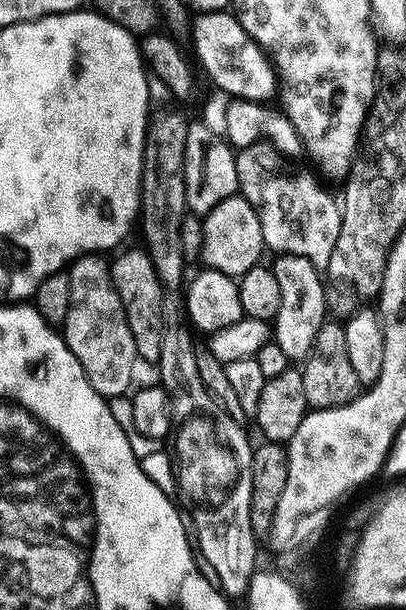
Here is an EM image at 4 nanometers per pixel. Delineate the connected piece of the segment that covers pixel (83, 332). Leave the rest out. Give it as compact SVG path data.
M83 254L70 263L68 273L72 284L72 300L60 330L68 348L80 360L80 368L84 368L88 384L92 384L98 394L109 400L121 398L131 389L134 362L137 363L139 357L132 340L132 328L128 328L120 296L110 279L110 262L102 258L105 257Z

